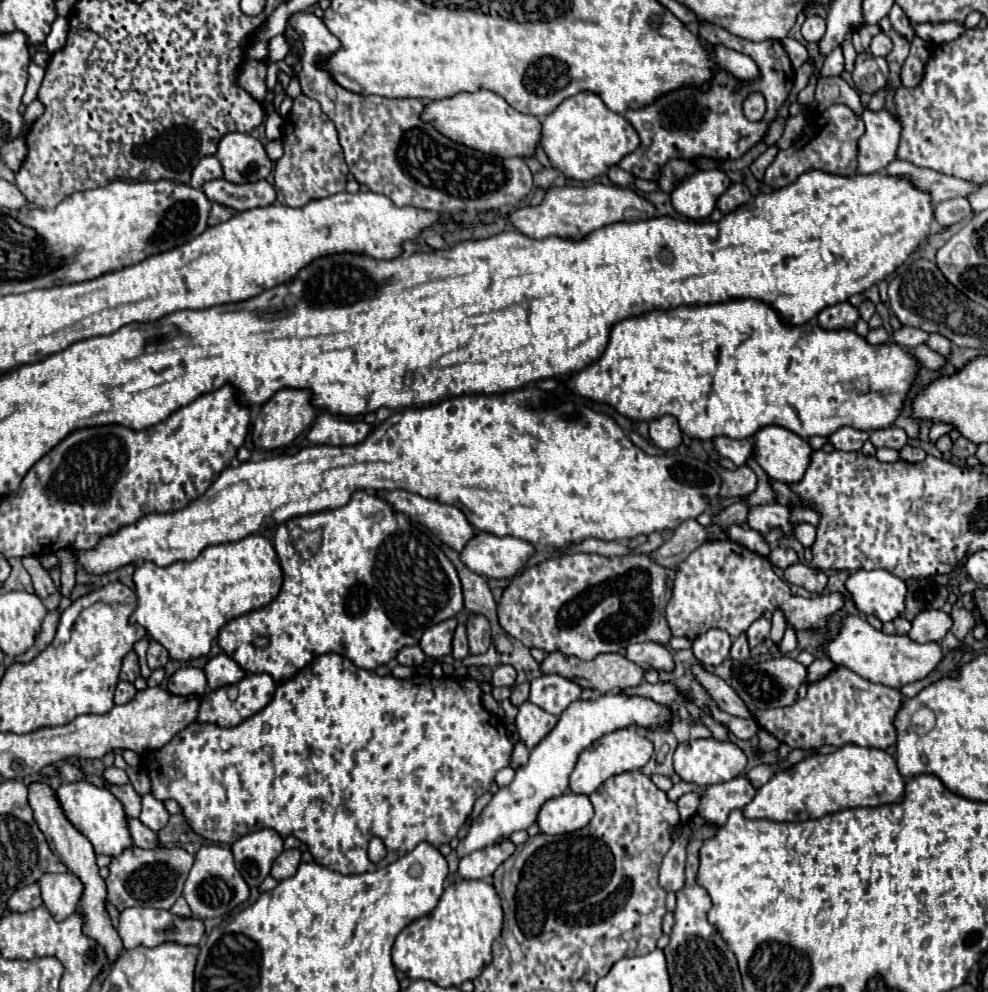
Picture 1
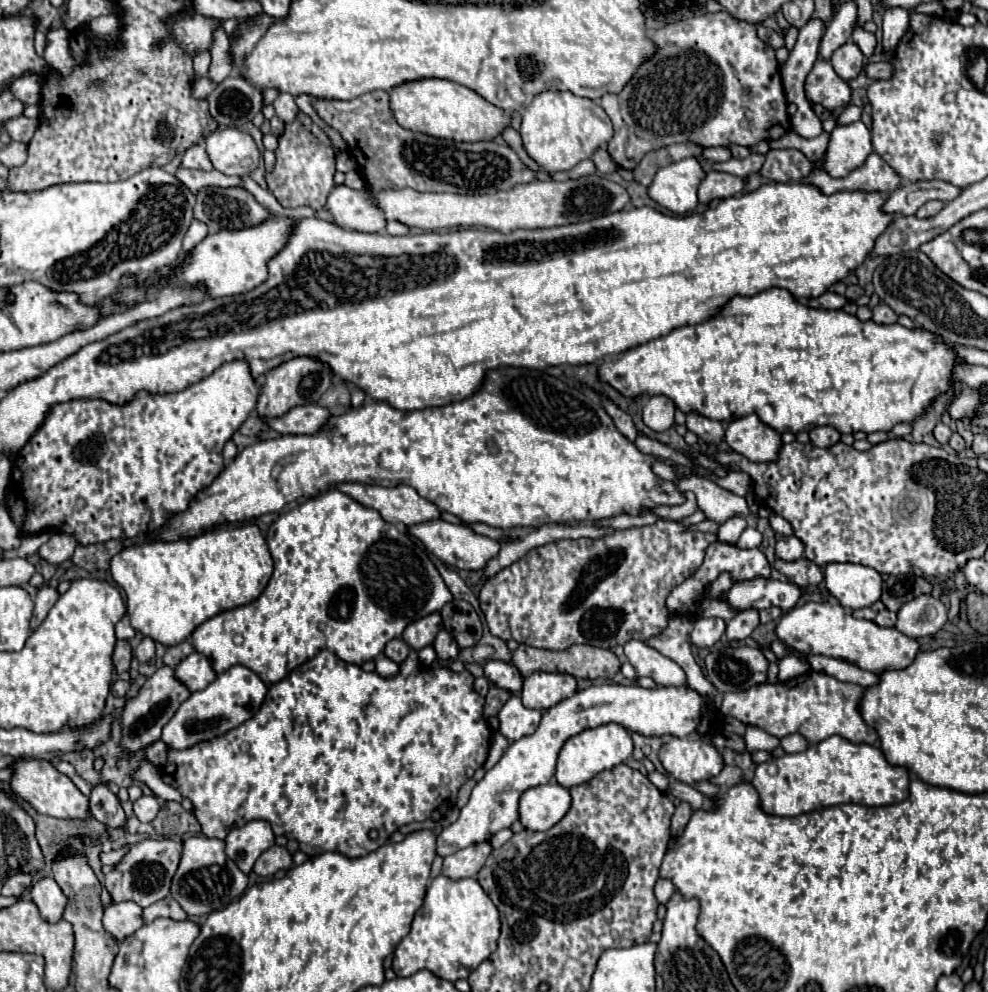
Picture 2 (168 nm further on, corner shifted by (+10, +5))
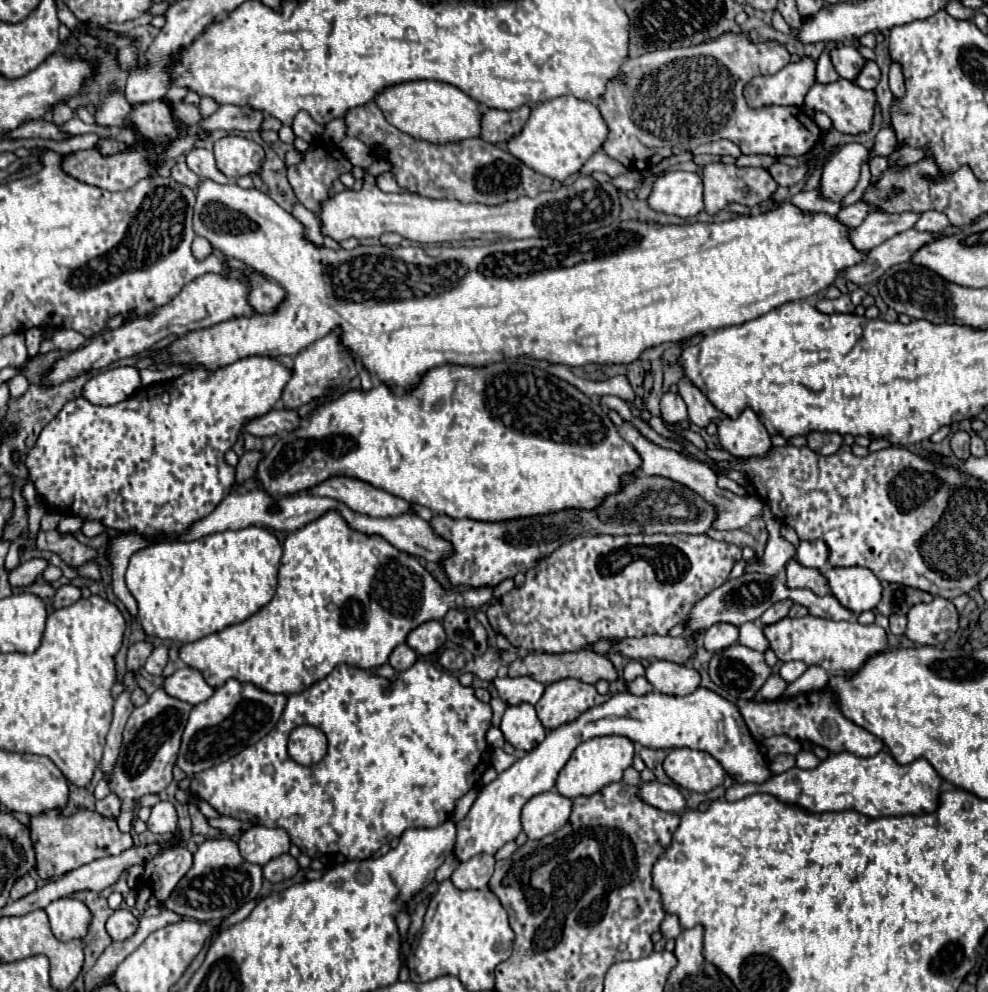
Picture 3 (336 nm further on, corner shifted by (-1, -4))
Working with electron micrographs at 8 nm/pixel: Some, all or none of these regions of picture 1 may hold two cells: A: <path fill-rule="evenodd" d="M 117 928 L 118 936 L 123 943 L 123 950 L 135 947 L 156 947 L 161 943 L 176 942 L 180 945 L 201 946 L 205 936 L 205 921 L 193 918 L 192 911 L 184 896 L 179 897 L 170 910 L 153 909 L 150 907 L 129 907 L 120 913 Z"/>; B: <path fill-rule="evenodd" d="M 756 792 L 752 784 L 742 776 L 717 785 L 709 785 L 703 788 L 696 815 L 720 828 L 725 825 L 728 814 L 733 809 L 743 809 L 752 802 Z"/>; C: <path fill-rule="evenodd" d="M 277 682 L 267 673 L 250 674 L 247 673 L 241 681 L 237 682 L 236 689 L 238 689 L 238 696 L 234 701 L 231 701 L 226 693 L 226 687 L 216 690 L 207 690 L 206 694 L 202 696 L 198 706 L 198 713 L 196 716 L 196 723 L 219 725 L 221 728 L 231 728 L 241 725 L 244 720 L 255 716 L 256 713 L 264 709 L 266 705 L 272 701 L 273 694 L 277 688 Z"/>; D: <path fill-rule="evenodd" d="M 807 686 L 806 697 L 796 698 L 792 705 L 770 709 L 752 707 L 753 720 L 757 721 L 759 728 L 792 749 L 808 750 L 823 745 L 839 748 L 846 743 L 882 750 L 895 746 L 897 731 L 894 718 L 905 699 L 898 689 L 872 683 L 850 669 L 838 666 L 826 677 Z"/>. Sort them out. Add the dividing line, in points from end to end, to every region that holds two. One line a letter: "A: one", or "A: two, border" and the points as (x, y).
A: two, border (168, 910), (183, 918), (192, 918)
B: one
C: one
D: one

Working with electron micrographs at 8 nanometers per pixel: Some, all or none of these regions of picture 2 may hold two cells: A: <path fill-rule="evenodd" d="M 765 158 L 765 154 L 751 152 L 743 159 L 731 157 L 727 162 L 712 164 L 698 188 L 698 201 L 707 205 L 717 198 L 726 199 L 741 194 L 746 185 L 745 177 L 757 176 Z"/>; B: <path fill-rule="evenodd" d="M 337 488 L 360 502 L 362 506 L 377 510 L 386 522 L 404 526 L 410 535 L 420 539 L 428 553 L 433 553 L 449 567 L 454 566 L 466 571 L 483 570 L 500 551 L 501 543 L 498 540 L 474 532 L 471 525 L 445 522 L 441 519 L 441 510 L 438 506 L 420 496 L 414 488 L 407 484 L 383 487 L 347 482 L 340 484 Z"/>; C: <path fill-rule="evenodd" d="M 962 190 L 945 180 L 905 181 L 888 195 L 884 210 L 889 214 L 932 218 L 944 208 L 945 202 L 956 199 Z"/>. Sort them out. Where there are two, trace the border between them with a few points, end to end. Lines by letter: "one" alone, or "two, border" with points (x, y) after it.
A: two, border (710, 169), (733, 173), (744, 178)
B: two, border (440, 519), (422, 521), (406, 528)
C: two, border (944, 203), (940, 199), (930, 199), (915, 214)

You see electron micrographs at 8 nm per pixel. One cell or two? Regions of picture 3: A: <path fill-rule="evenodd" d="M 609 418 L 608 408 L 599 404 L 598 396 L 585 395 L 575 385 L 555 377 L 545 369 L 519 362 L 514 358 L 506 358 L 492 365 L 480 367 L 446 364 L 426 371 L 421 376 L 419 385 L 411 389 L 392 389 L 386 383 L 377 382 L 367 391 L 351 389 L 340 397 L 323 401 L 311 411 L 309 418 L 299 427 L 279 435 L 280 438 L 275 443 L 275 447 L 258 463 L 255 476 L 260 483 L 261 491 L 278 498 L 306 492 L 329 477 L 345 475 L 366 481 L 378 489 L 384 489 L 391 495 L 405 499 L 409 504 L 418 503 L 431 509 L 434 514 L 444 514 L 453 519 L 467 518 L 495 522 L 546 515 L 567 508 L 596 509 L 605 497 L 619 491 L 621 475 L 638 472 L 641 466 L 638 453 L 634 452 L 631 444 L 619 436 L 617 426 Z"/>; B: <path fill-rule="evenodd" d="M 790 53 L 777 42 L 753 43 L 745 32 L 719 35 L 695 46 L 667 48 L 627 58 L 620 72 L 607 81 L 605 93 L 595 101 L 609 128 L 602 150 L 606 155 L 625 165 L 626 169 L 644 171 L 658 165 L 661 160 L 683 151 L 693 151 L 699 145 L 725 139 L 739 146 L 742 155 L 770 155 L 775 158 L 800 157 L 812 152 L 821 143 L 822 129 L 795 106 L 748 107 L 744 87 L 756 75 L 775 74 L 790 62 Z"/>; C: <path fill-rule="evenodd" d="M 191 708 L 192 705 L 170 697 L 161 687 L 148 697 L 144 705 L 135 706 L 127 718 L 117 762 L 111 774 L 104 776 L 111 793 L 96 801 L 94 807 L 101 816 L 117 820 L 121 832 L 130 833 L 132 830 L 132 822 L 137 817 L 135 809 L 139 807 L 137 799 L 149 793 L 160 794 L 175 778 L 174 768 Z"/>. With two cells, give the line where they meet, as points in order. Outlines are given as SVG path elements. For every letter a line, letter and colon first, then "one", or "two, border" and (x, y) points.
A: one
B: one
C: two, border (111, 793), (113, 792), (120, 800), (120, 811), (116, 819)

